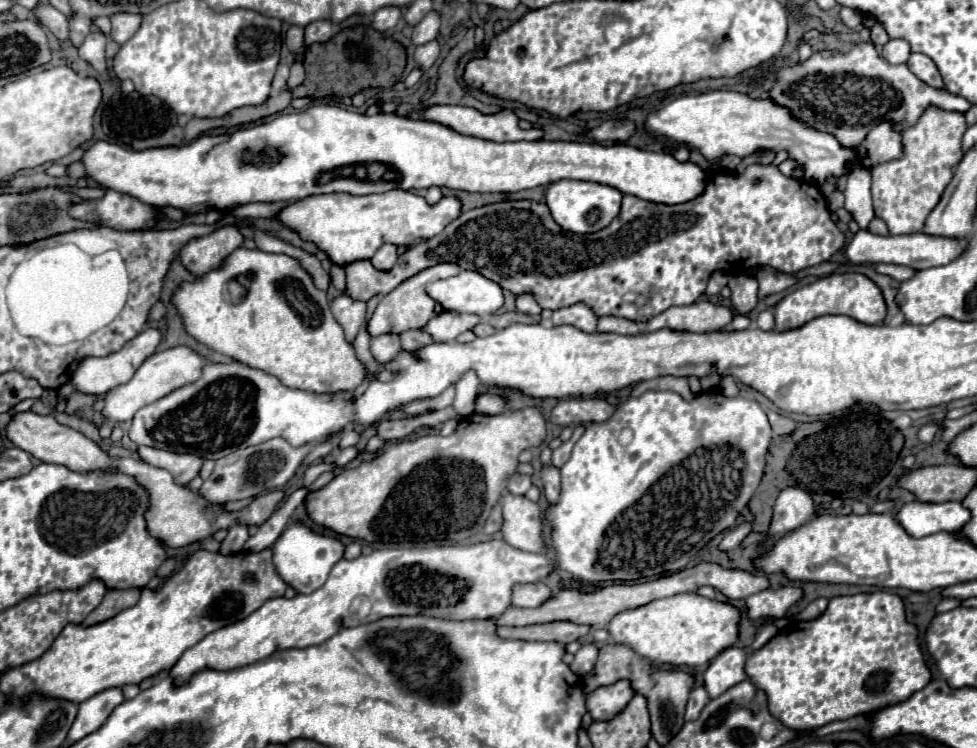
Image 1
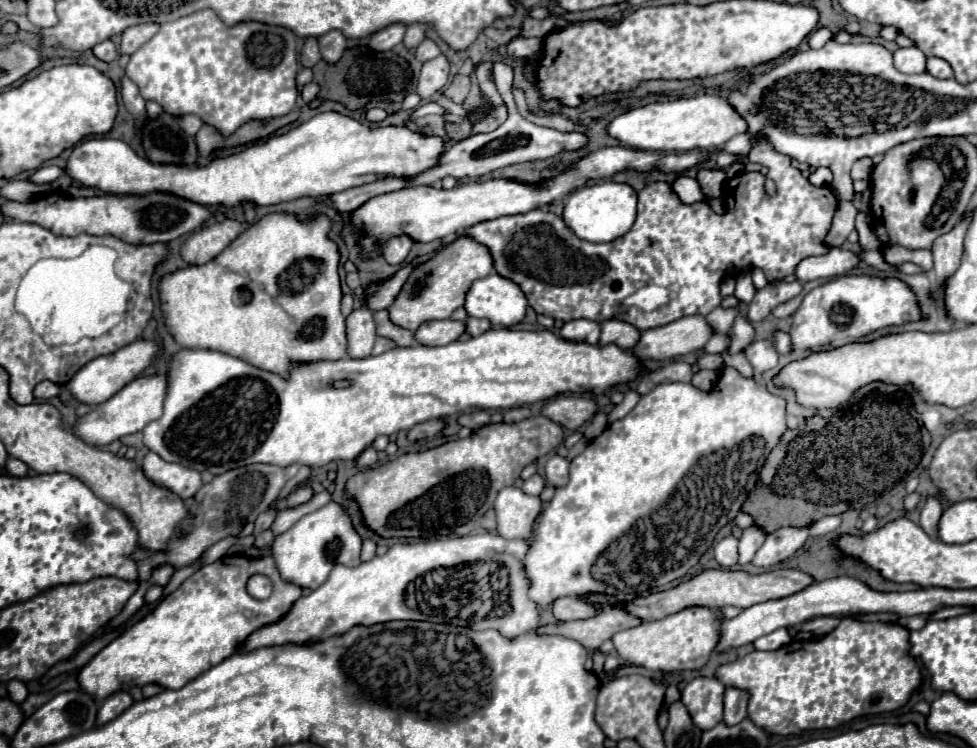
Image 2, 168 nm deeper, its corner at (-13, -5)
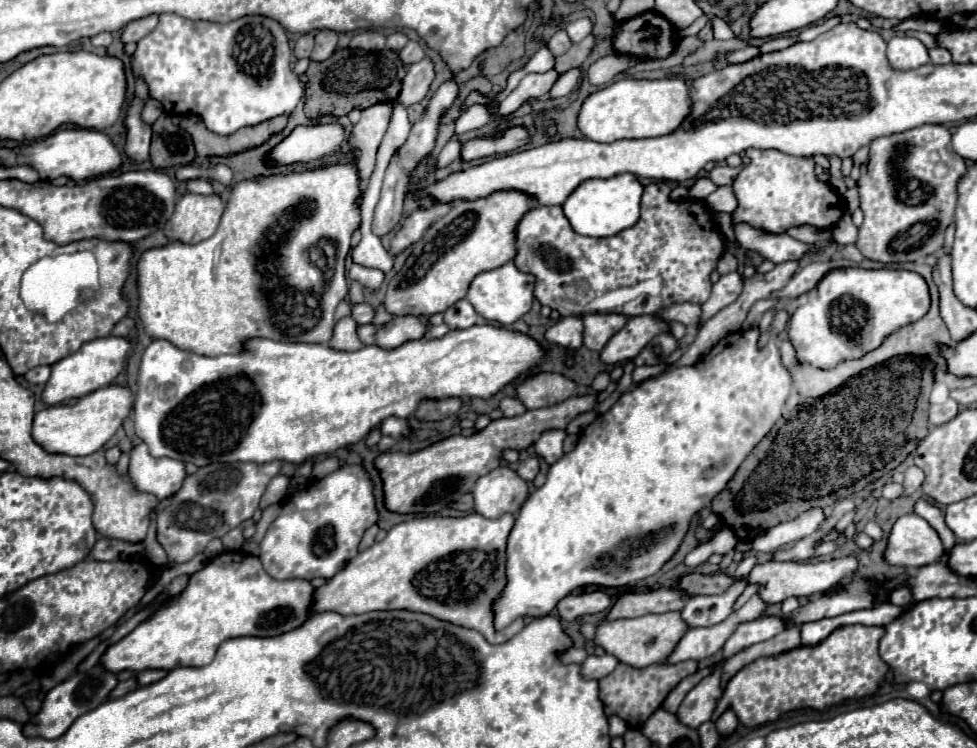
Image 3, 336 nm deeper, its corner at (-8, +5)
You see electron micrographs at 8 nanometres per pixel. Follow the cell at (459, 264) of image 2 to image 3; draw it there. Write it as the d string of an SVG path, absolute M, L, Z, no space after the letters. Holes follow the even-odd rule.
M517 189L495 191L475 201L457 199L451 211L413 247L403 269L387 285L385 309L393 315L431 317L461 301L479 273L497 269L515 259L517 225L535 205L537 201L531 195Z

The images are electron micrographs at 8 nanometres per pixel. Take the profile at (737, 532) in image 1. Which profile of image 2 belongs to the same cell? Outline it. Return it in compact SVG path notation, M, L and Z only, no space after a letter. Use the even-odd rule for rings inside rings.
M724 537L724 539L716 545L714 553L716 553L716 561L718 561L724 569L736 565L736 563L738 563L738 539L736 539L736 537Z

